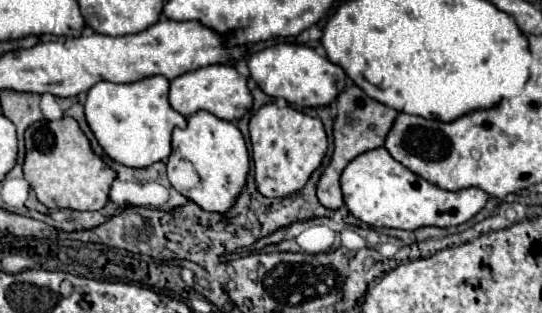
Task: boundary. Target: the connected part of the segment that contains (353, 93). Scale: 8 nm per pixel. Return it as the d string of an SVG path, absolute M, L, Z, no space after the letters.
M351 84L347 86L339 96L337 96L337 116L335 116L335 126L333 126L333 140L335 140L335 150L333 156L327 164L327 168L323 170L319 182L317 182L317 198L325 208L337 210L343 206L343 194L341 194L341 186L339 186L339 176L343 172L343 168L359 154L379 148L385 144L385 136L393 124L393 120L397 118L397 110L391 106L385 106L373 98L369 98L359 86Z

